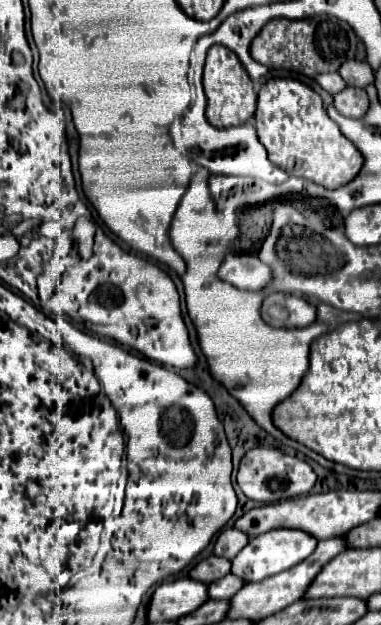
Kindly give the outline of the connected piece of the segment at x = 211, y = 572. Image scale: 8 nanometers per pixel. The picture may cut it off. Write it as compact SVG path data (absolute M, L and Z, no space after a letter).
M209 556L205 560L201 560L195 568L189 570L189 578L203 582L203 584L211 584L223 576L227 576L231 572L231 562L217 558L217 556Z

